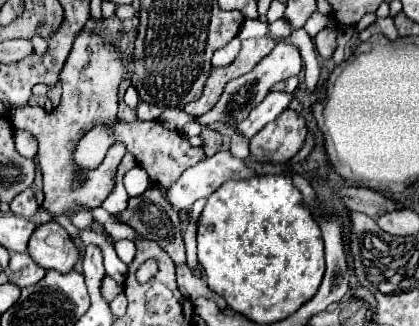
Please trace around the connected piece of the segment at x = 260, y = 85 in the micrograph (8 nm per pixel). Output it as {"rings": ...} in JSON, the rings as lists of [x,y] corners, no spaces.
{"rings":[[[278,44],[268,56],[264,56],[256,68],[244,76],[238,76],[234,80],[230,80],[218,100],[218,104],[204,116],[196,118],[200,124],[214,124],[214,122],[224,122],[228,126],[238,126],[242,120],[246,120],[246,116],[252,112],[252,108],[256,108],[268,94],[270,88],[278,82],[284,82],[292,76],[298,76],[302,70],[302,58],[298,48],[294,46],[286,46],[286,44]]]}

